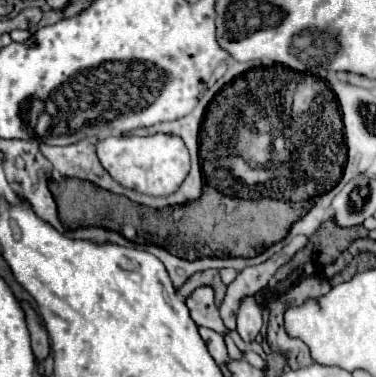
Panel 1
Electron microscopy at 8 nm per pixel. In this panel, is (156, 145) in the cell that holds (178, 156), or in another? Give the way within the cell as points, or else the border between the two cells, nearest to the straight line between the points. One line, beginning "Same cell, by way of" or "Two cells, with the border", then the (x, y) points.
Same cell, by way of (168, 152)

